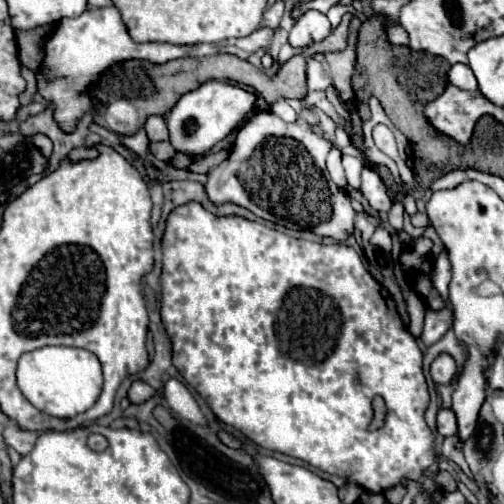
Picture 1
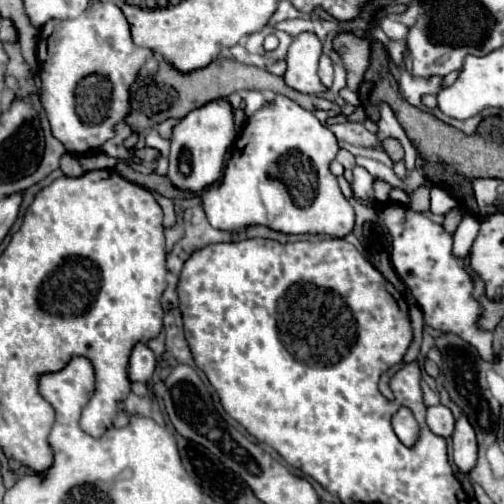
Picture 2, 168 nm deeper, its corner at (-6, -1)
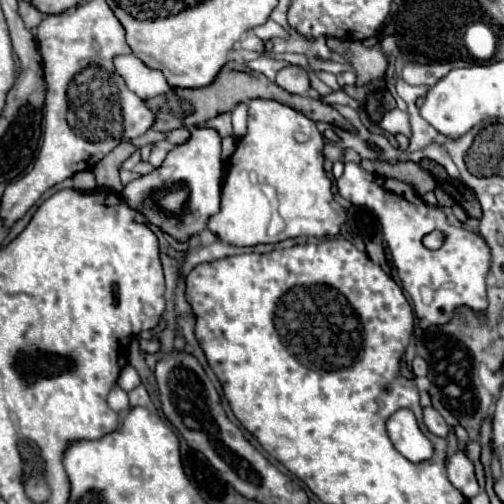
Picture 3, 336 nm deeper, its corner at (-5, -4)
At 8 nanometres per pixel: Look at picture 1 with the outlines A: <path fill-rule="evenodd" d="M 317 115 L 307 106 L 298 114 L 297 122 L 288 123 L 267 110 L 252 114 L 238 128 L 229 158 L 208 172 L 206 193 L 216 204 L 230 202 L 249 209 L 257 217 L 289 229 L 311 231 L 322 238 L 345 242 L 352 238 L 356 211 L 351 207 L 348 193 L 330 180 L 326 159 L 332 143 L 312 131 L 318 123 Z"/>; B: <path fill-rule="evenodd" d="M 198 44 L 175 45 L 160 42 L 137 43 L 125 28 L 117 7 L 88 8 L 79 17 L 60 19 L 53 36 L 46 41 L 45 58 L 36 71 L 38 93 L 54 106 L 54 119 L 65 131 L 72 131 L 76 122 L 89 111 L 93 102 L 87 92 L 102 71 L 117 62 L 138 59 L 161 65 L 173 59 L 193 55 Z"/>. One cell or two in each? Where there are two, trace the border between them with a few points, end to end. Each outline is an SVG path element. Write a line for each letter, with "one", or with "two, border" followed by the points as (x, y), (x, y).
A: one
B: one

